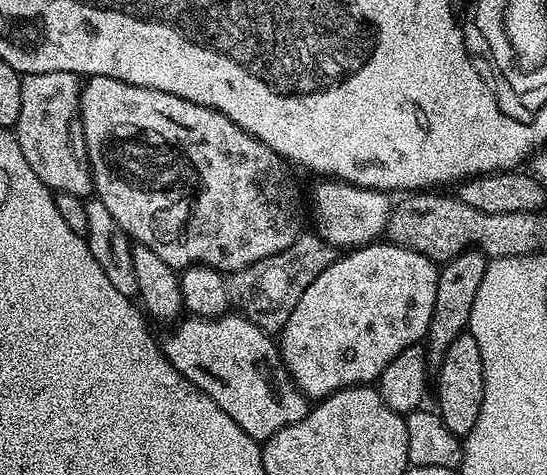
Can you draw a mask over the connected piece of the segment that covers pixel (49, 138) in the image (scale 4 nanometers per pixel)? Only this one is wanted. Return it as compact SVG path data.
M74 72L22 76L20 118L16 135L28 166L51 192L67 192L86 198L94 191L94 179L84 142L80 97L83 81Z

